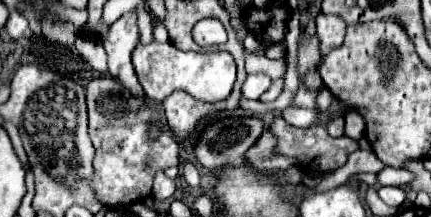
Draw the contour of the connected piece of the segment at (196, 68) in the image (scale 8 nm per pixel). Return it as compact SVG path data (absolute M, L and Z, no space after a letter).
M170 42L136 46L132 52L132 64L146 98L154 102L162 102L176 90L184 90L200 102L220 102L230 96L236 80L236 64L228 52L182 52Z

